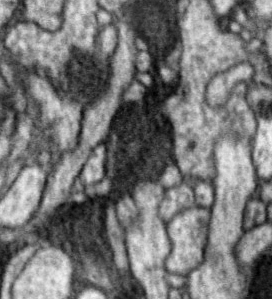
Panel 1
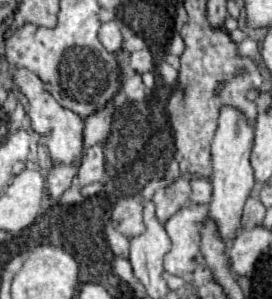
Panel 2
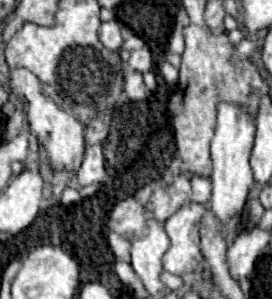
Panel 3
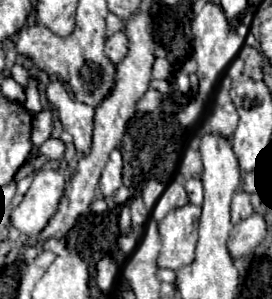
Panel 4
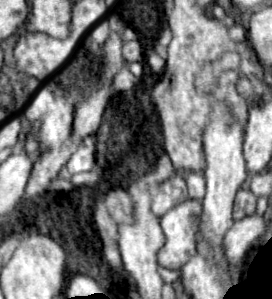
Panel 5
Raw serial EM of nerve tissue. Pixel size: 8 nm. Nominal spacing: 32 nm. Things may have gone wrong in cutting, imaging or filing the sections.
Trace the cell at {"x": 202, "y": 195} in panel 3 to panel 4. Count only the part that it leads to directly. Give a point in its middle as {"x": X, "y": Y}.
{"x": 195, "y": 188}

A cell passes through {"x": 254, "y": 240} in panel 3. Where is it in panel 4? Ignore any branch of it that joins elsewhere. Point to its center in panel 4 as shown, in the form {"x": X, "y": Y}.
{"x": 249, "y": 233}

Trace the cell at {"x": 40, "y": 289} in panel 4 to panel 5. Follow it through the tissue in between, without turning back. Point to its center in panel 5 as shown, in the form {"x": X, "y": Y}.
{"x": 35, "y": 278}

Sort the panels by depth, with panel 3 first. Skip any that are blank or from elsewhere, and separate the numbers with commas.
3, 2, 5, 1, 4

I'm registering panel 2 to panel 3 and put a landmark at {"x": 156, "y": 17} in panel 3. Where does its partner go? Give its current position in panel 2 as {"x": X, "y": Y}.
{"x": 156, "y": 17}

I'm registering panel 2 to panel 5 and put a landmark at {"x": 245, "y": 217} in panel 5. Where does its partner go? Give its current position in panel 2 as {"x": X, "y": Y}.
{"x": 255, "y": 227}

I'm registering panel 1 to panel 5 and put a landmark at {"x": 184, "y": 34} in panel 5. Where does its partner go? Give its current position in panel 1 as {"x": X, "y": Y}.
{"x": 196, "y": 46}

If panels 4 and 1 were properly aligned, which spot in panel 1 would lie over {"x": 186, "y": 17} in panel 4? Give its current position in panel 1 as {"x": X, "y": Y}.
{"x": 172, "y": 11}

